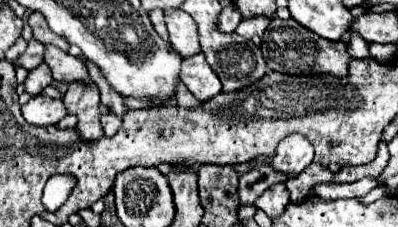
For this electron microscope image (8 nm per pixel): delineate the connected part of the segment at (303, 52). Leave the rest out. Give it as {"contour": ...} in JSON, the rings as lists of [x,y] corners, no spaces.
{"contour":[[[274,18],[262,36],[260,48],[264,54],[266,66],[274,72],[282,72],[282,74],[332,74],[338,78],[344,78],[348,72],[350,56],[346,52],[344,42],[324,40],[318,34],[300,26],[292,18],[290,20]]]}

